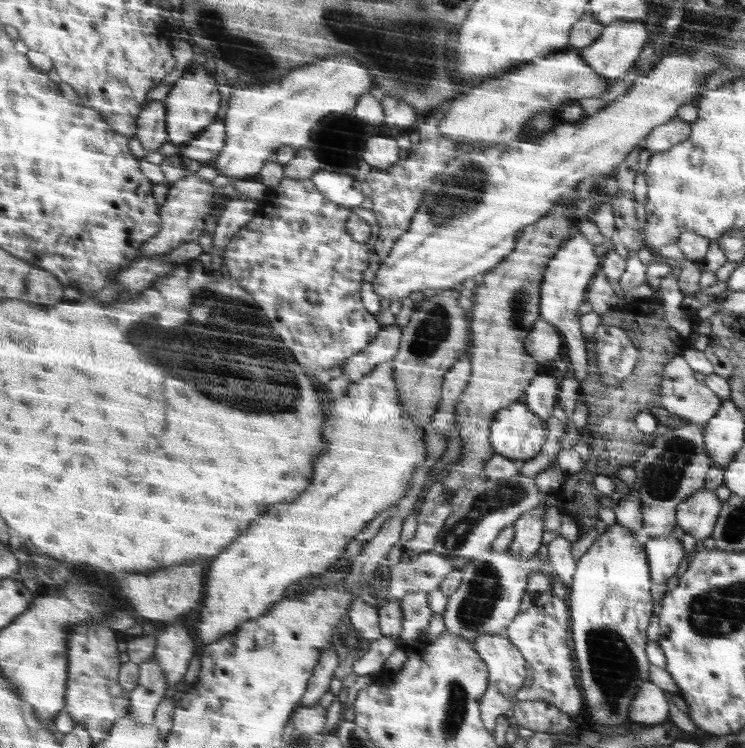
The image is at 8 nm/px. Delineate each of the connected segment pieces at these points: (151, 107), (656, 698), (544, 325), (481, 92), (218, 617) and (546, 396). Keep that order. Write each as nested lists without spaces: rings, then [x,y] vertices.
[[[151,101],[139,118],[139,138],[147,150],[159,151],[169,142],[168,105],[165,101]]]
[[[645,682],[630,706],[630,720],[634,720],[638,727],[657,725],[667,719],[668,710],[670,706],[664,698],[664,692],[656,683]]]
[[[539,318],[534,323],[525,346],[538,365],[559,359],[565,350],[563,337],[557,328],[548,324],[543,318]]]
[[[561,50],[524,66],[522,70],[506,74],[506,77],[488,80],[472,88],[468,94],[453,99],[443,109],[440,131],[450,140],[469,142],[478,148],[507,145],[521,138],[526,122],[534,114],[552,112],[580,98],[601,96],[607,92],[610,83],[590,68],[578,50]]]
[[[390,361],[378,365],[360,382],[350,384],[346,396],[331,399],[323,435],[329,440],[330,450],[326,449],[318,457],[318,474],[314,474],[314,486],[290,502],[290,506],[282,504],[274,506],[274,510],[266,510],[266,516],[254,522],[254,526],[250,526],[250,530],[246,530],[246,534],[242,534],[242,538],[238,538],[238,542],[234,542],[234,546],[222,554],[222,558],[214,558],[210,564],[210,574],[206,576],[204,608],[200,612],[195,635],[203,646],[267,614],[287,594],[286,588],[292,582],[300,578],[314,580],[324,575],[343,556],[352,538],[368,526],[368,522],[372,522],[387,508],[393,510],[405,496],[418,466],[426,460],[425,431],[429,425],[418,426],[410,422],[402,404],[396,372]]]
[[[543,373],[533,378],[529,384],[529,388],[526,389],[526,398],[522,400],[538,416],[541,416],[542,421],[546,423],[550,417],[553,417],[553,411],[558,402],[558,394],[558,382],[554,379],[554,375]]]

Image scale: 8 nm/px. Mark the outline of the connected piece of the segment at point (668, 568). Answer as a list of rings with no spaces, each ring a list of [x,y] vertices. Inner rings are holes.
[[[669,534],[668,536],[651,537],[645,544],[649,552],[650,571],[654,584],[668,582],[670,576],[676,574],[678,562],[684,558],[683,544]]]

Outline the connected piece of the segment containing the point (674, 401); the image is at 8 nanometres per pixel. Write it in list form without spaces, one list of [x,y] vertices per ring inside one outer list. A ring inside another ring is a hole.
[[[682,352],[668,362],[662,381],[662,396],[660,396],[660,404],[664,410],[676,414],[682,423],[690,422],[704,427],[720,409],[721,401],[712,389],[696,381],[694,370],[686,363]]]

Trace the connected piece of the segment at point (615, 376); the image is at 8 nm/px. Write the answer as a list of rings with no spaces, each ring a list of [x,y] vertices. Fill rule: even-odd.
[[[601,323],[592,340],[596,345],[598,372],[607,386],[618,387],[636,371],[640,350],[625,330]]]

